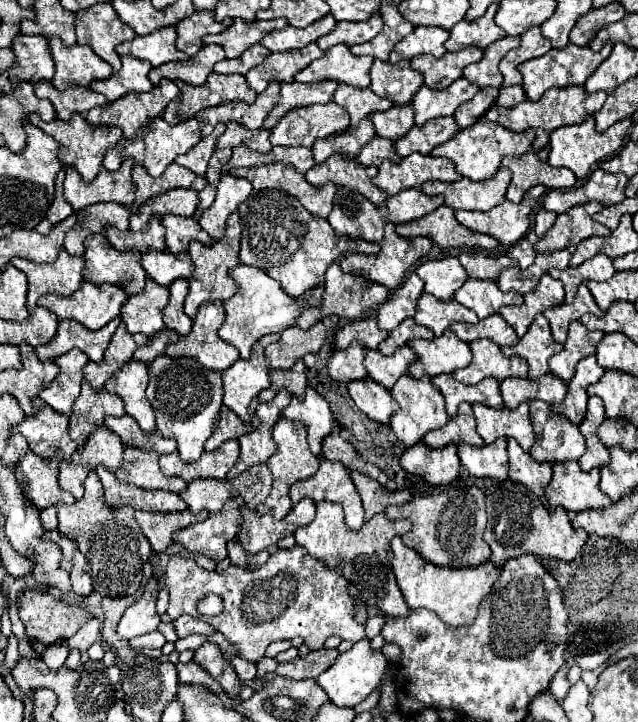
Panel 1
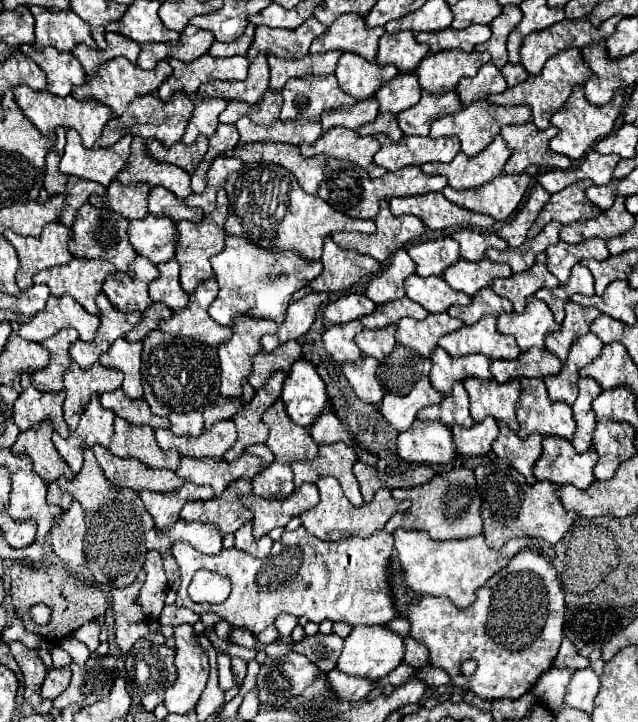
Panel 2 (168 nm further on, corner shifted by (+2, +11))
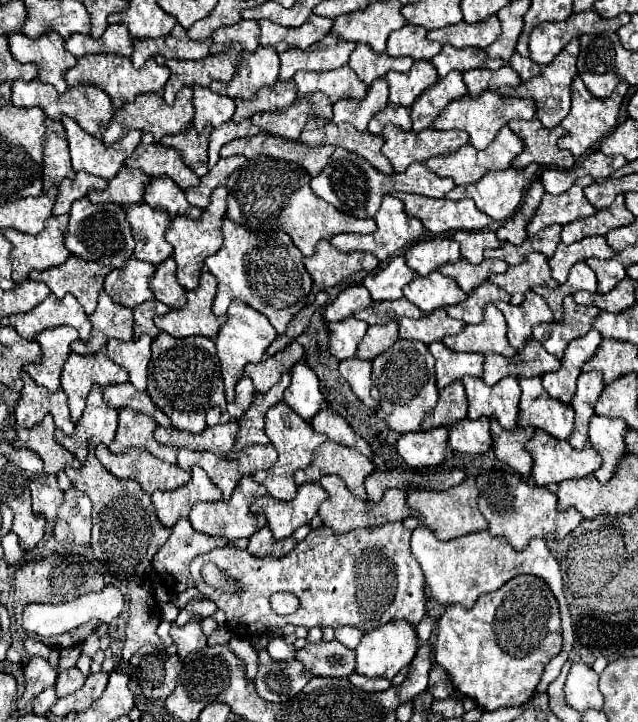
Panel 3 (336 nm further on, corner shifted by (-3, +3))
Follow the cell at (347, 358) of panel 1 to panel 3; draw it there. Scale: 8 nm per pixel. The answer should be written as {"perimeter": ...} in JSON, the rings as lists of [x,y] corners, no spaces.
{"perimeter":[[[347,317],[345,321],[335,321],[329,323],[327,327],[329,327],[329,351],[337,361],[343,361],[357,355],[357,345],[361,343],[369,325],[355,317]]]}

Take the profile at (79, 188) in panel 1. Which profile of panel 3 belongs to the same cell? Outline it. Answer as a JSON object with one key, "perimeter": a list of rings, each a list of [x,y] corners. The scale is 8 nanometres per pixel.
{"perimeter":[[[63,115],[61,123],[67,133],[73,169],[87,171],[103,179],[113,179],[117,175],[123,161],[133,153],[141,139],[139,129],[129,129],[121,137],[121,141],[115,141],[113,145],[105,147],[105,143],[99,137],[91,137],[89,133],[85,133],[75,121],[71,121],[71,117]]]}

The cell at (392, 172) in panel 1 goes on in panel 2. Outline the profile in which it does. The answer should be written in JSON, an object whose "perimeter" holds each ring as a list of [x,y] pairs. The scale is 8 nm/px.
{"perimeter":[[[378,135],[380,151],[374,155],[374,163],[384,167],[386,171],[398,171],[408,165],[424,165],[424,163],[448,163],[460,151],[460,141],[456,137],[402,137],[400,143],[388,141],[388,137]]]}

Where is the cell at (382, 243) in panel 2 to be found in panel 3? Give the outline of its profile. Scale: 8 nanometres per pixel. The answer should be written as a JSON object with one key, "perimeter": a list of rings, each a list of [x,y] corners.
{"perimeter":[[[385,195],[383,197],[383,203],[381,203],[381,209],[377,211],[375,215],[375,223],[377,223],[377,231],[375,233],[369,233],[369,235],[359,235],[359,233],[339,233],[339,235],[333,235],[331,237],[331,245],[337,247],[339,251],[369,251],[373,253],[379,261],[385,261],[389,257],[393,257],[399,249],[415,243],[419,237],[421,237],[421,231],[423,231],[423,225],[417,217],[409,217],[405,213],[405,207],[403,203],[397,199],[397,197],[391,197],[391,195]]]}

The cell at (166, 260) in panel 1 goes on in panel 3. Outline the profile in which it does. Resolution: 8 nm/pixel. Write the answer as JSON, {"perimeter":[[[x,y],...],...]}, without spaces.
{"perimeter":[[[145,203],[125,205],[127,221],[135,239],[135,257],[159,265],[165,257],[173,253],[171,245],[165,241],[165,231],[171,223],[169,213],[153,209]]]}

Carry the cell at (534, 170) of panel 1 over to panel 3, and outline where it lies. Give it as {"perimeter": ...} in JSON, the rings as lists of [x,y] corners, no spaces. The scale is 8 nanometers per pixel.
{"perimeter":[[[513,119],[509,121],[509,127],[525,141],[525,149],[513,159],[515,167],[523,169],[529,163],[537,163],[571,169],[575,165],[575,157],[569,151],[557,147],[557,139],[565,135],[565,129],[561,125],[547,129],[537,119]]]}

